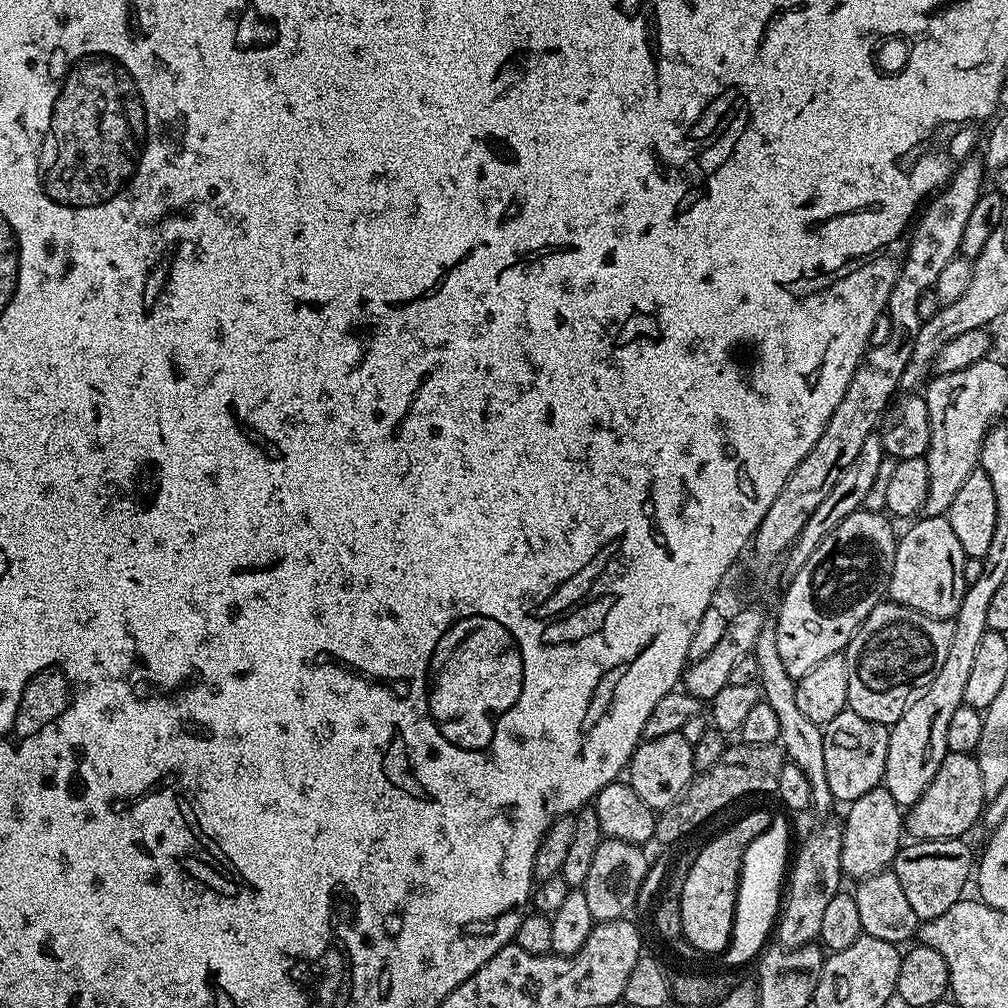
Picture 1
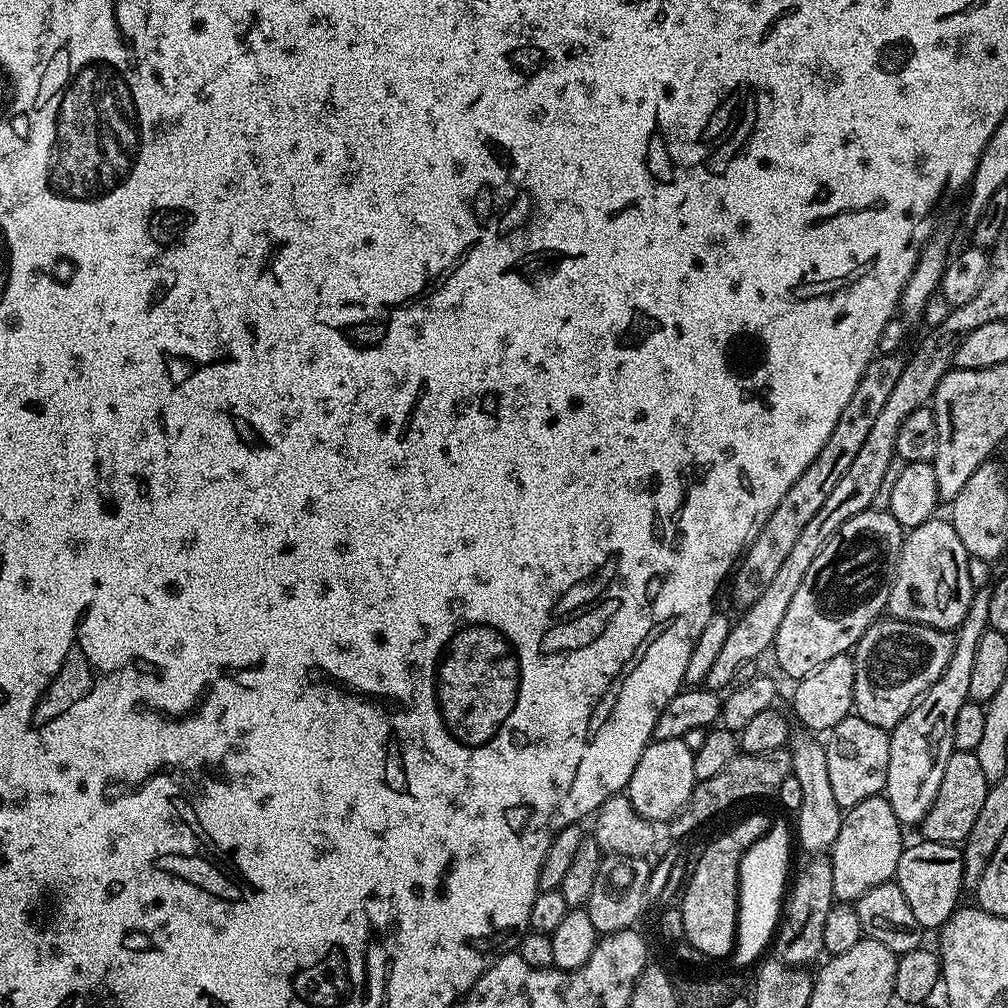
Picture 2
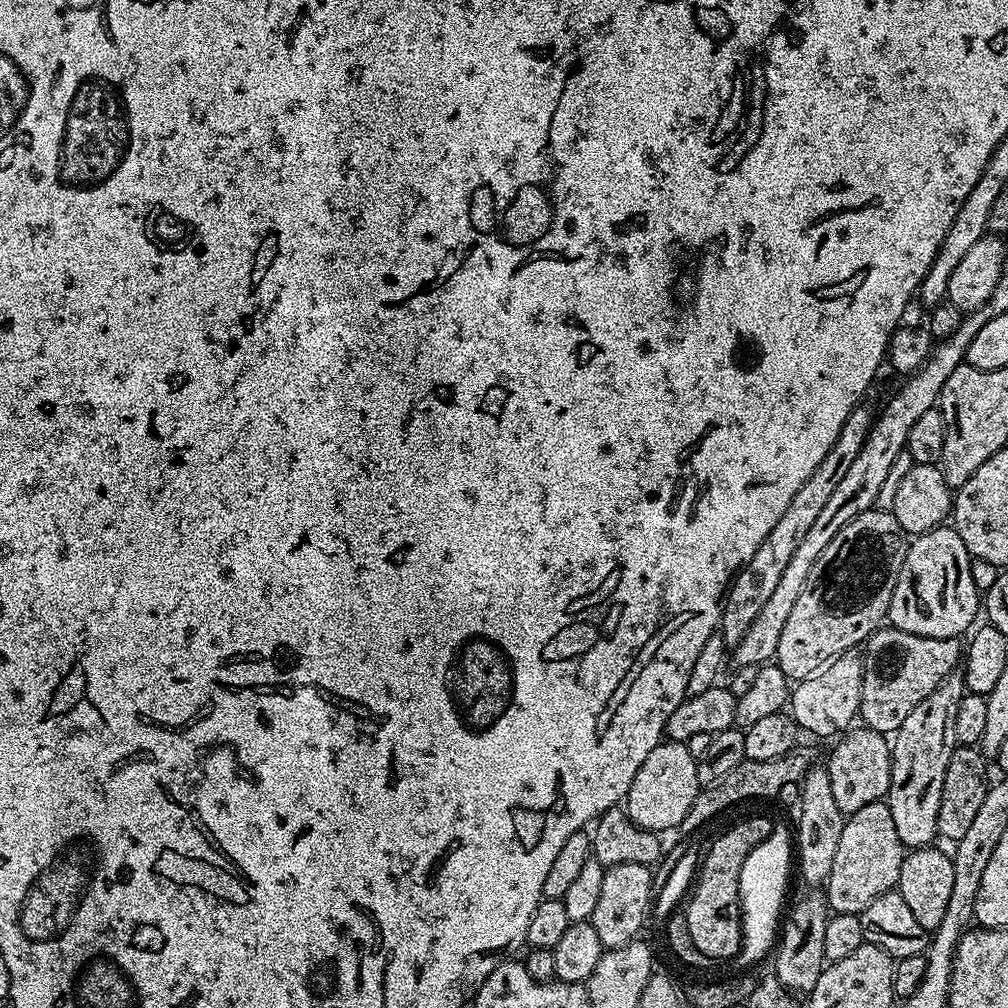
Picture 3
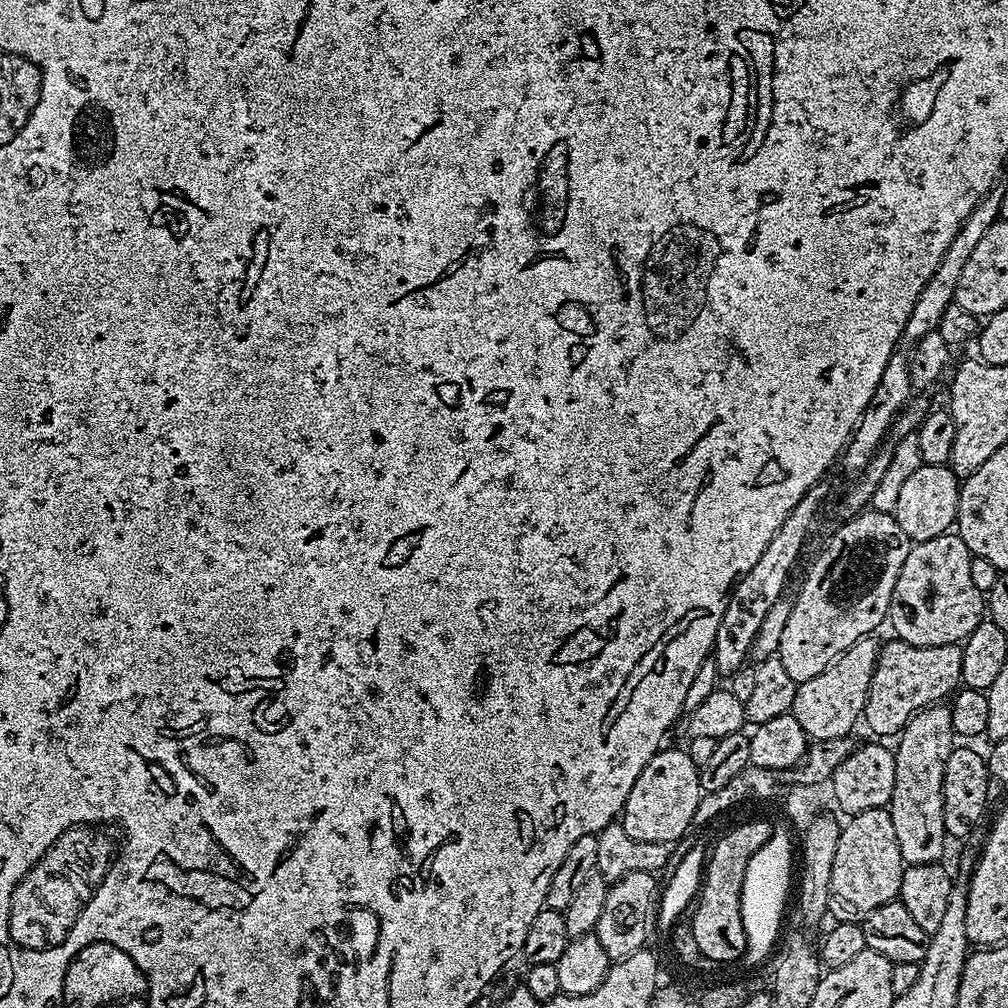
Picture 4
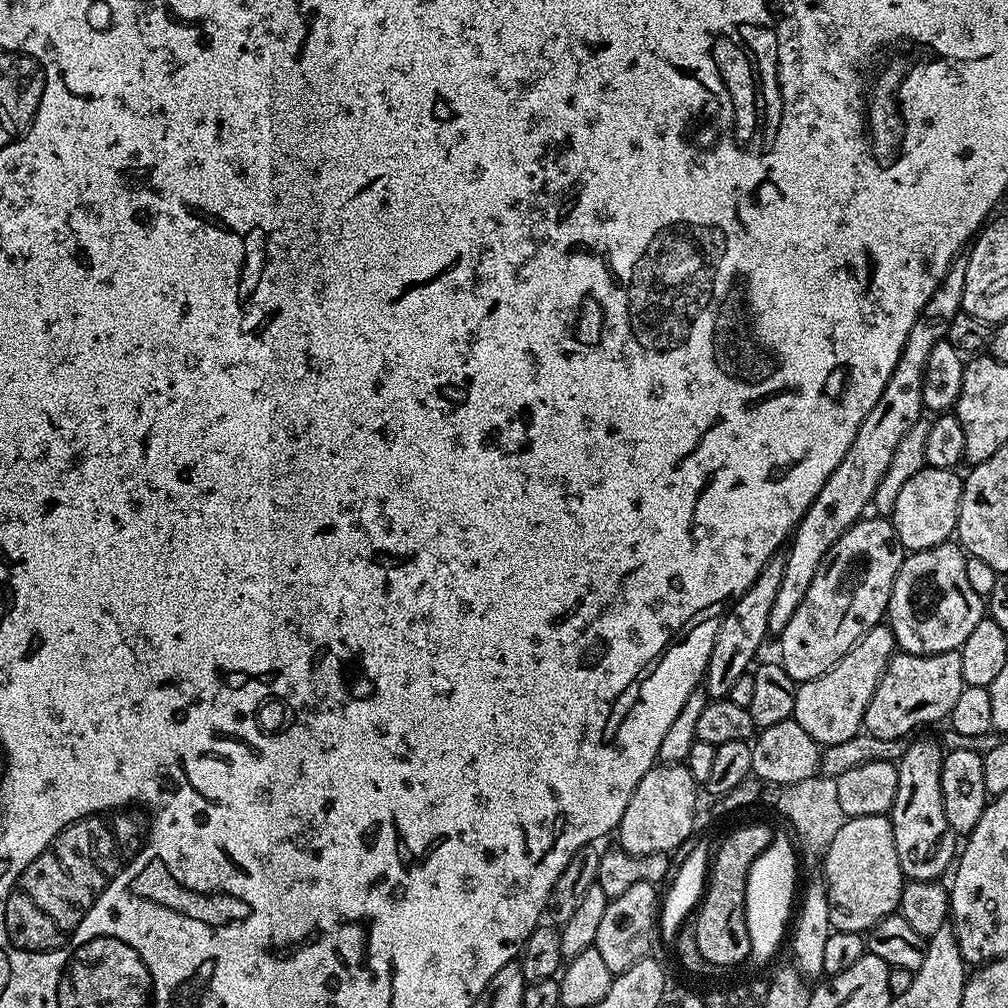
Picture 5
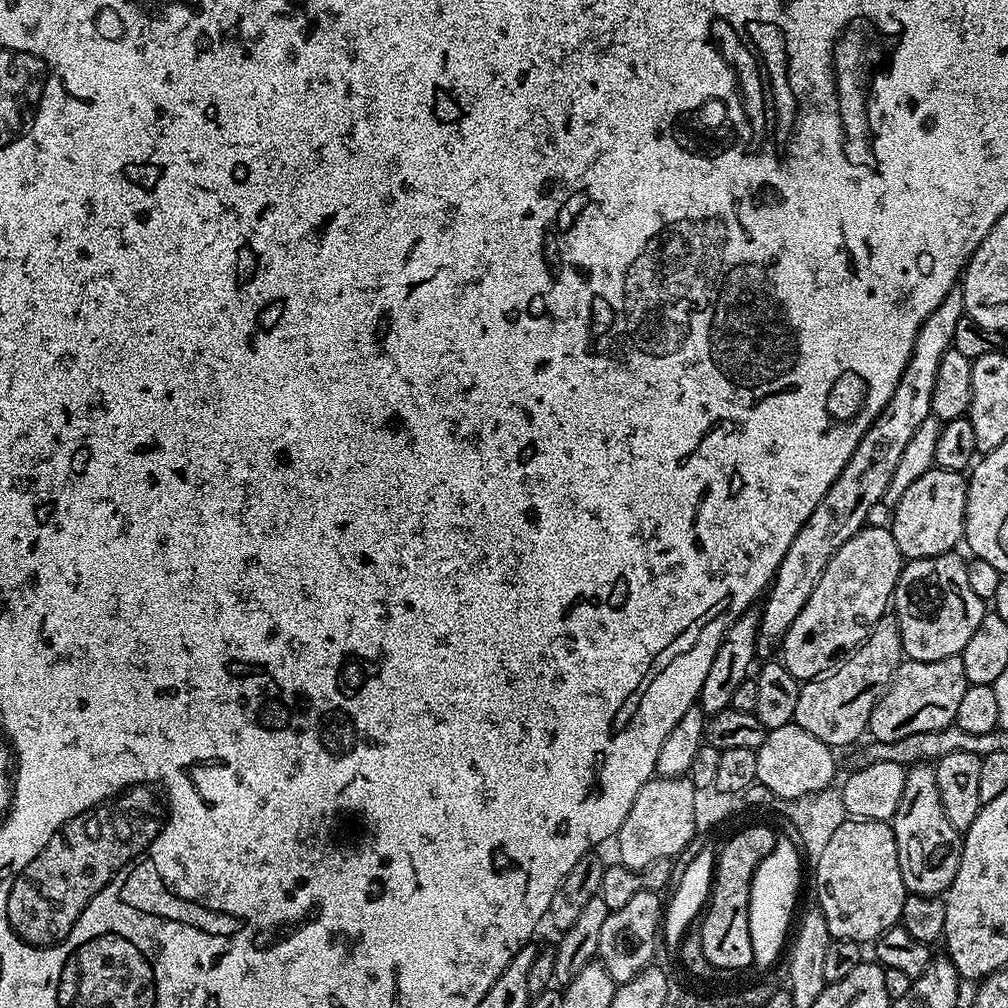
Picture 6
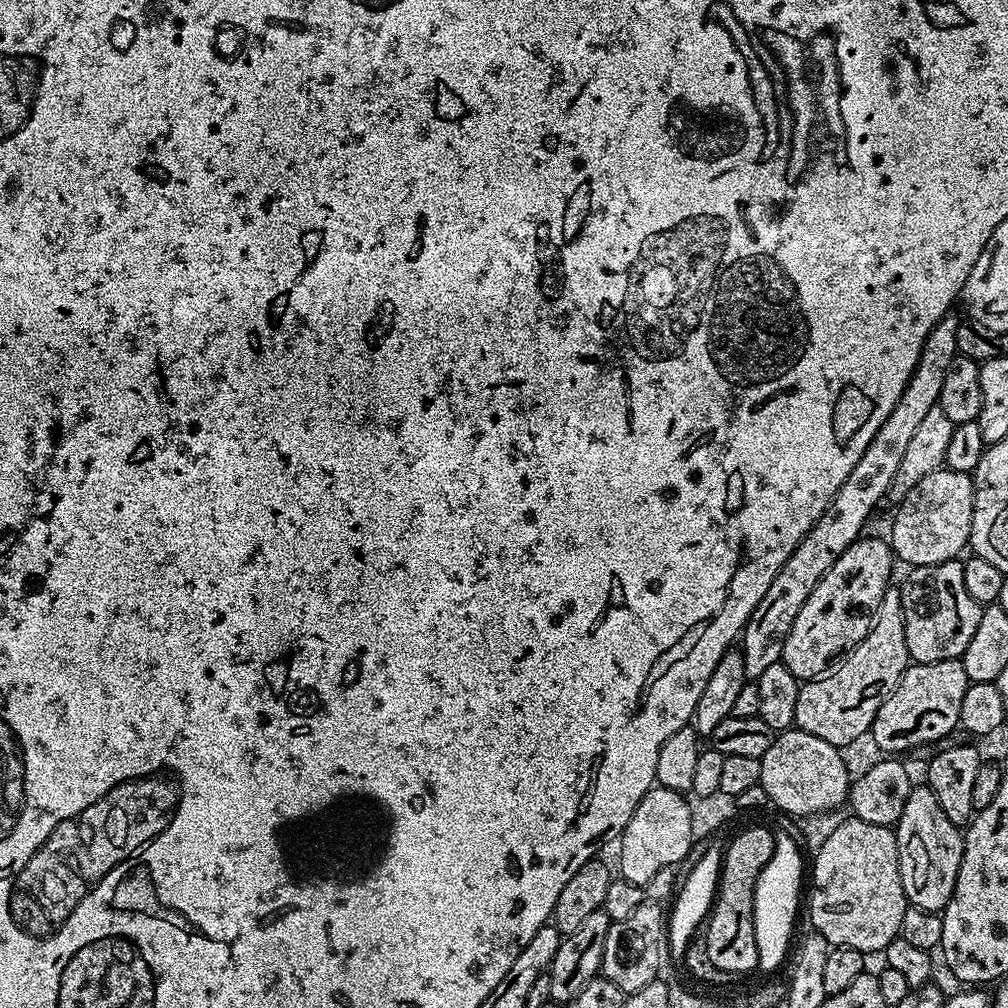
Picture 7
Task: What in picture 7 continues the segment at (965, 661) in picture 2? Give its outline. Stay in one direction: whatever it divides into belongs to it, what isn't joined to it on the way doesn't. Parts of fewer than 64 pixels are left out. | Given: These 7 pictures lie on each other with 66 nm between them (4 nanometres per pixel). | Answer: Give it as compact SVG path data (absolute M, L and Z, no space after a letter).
M927 786L913 787L906 806L902 809L902 818L894 825L896 845L900 855L900 877L902 890L909 905L927 912L943 913L945 906L954 894L954 882L964 853L964 837L961 829L938 806Z

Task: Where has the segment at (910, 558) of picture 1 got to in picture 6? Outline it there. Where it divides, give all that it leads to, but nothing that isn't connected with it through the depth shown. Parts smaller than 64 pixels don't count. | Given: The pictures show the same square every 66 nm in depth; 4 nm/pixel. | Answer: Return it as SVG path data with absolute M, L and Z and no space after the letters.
M950 551L934 558L909 560L900 569L896 591L892 594L891 607L898 622L898 630L902 634L902 646L907 659L938 662L942 658L958 656L963 652L966 642L970 642L970 634L978 630L978 622L982 622L986 601L978 598L978 594L974 594L973 588L970 587L970 582L966 578L965 557L956 555L955 551Z

